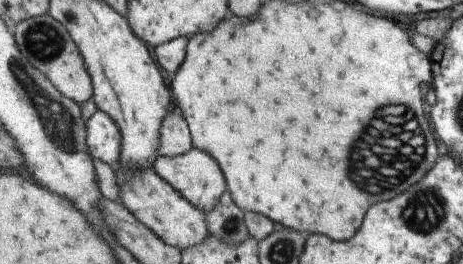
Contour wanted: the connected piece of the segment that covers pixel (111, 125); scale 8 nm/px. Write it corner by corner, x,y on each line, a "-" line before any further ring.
97,109
87,121
87,145
94,159
114,167
122,155
122,131
118,123

